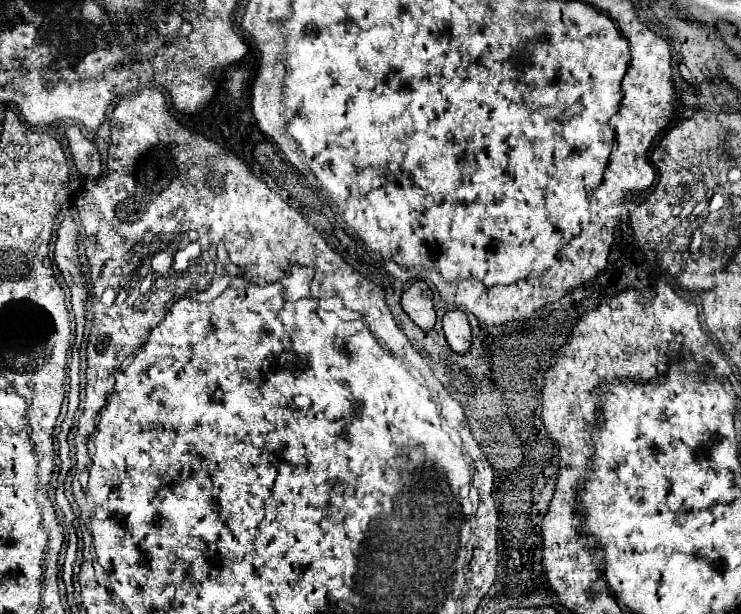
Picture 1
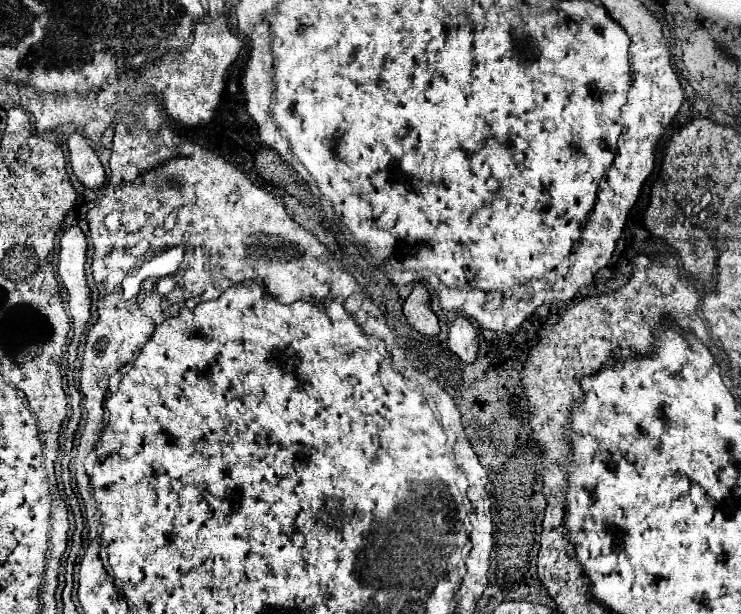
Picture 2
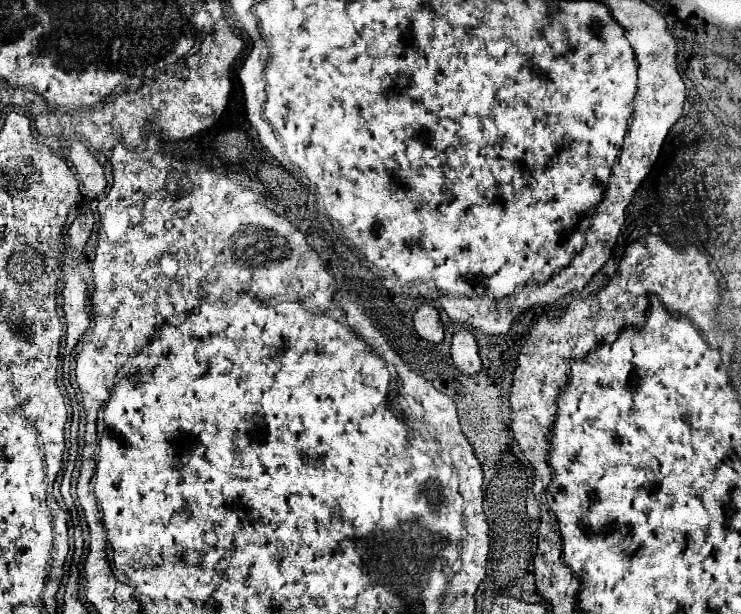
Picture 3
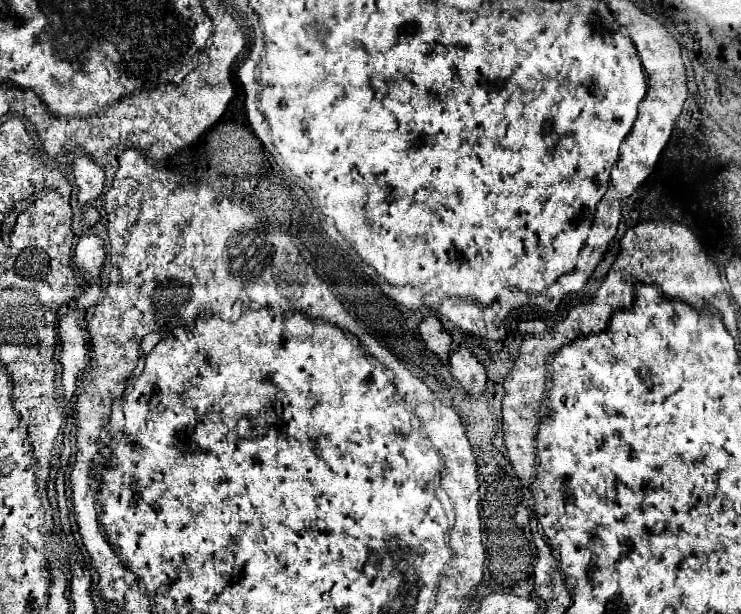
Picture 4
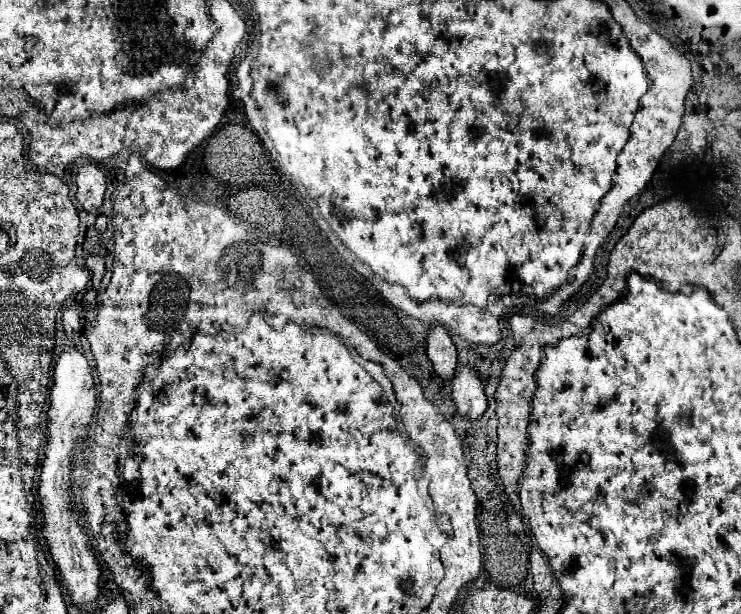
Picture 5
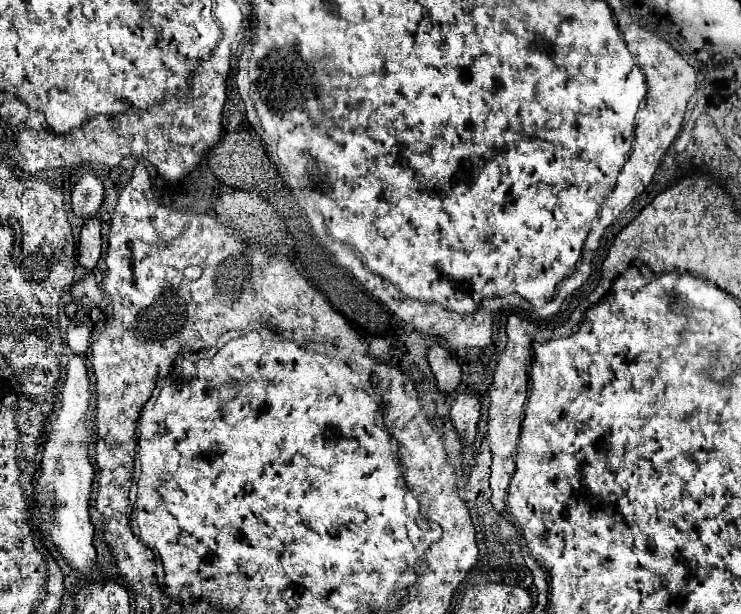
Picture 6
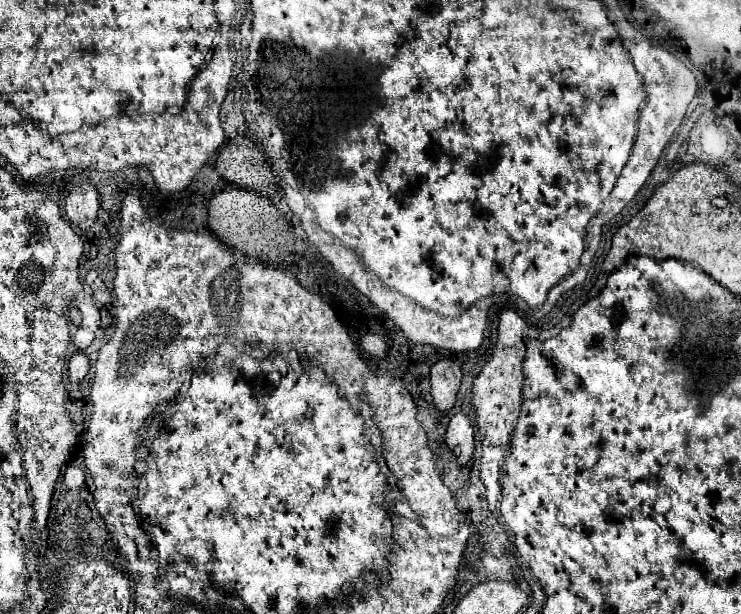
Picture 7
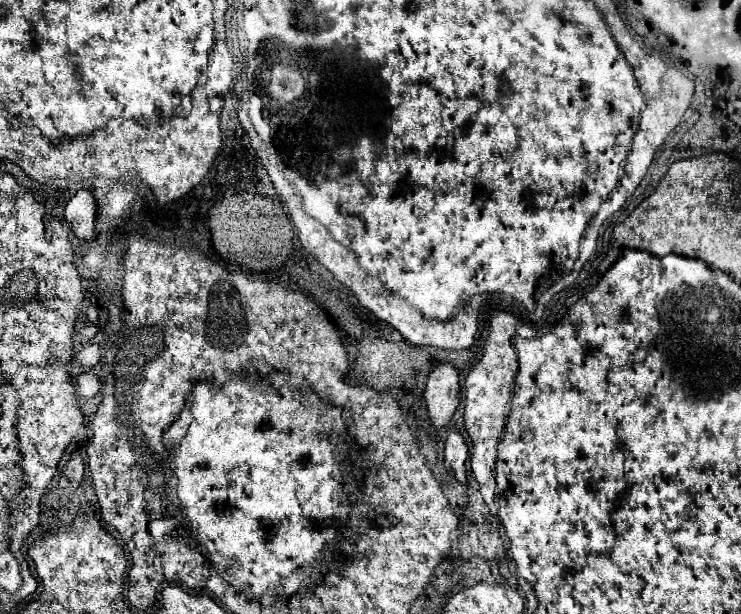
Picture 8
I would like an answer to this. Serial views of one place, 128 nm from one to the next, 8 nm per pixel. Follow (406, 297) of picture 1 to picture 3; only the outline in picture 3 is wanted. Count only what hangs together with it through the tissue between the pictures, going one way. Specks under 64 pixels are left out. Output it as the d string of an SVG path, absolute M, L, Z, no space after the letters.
M422 304L418 308L418 312L414 314L414 326L416 326L416 332L428 342L438 344L438 342L444 340L444 328L442 328L442 322L440 322L438 310L430 304Z

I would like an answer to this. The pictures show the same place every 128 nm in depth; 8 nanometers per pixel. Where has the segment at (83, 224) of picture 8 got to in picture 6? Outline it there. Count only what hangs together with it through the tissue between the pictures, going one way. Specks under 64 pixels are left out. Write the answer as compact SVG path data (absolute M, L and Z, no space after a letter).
M84 174L80 176L80 180L76 182L76 186L72 188L72 212L78 218L92 218L96 214L96 210L100 208L104 198L104 186L102 182L92 176L92 174Z

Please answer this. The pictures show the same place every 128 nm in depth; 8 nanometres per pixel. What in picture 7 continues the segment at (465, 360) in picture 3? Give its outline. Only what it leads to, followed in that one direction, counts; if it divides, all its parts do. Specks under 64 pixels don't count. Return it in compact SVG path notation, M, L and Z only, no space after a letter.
M454 414L446 430L446 444L456 456L458 466L464 466L474 452L474 430L466 414Z

